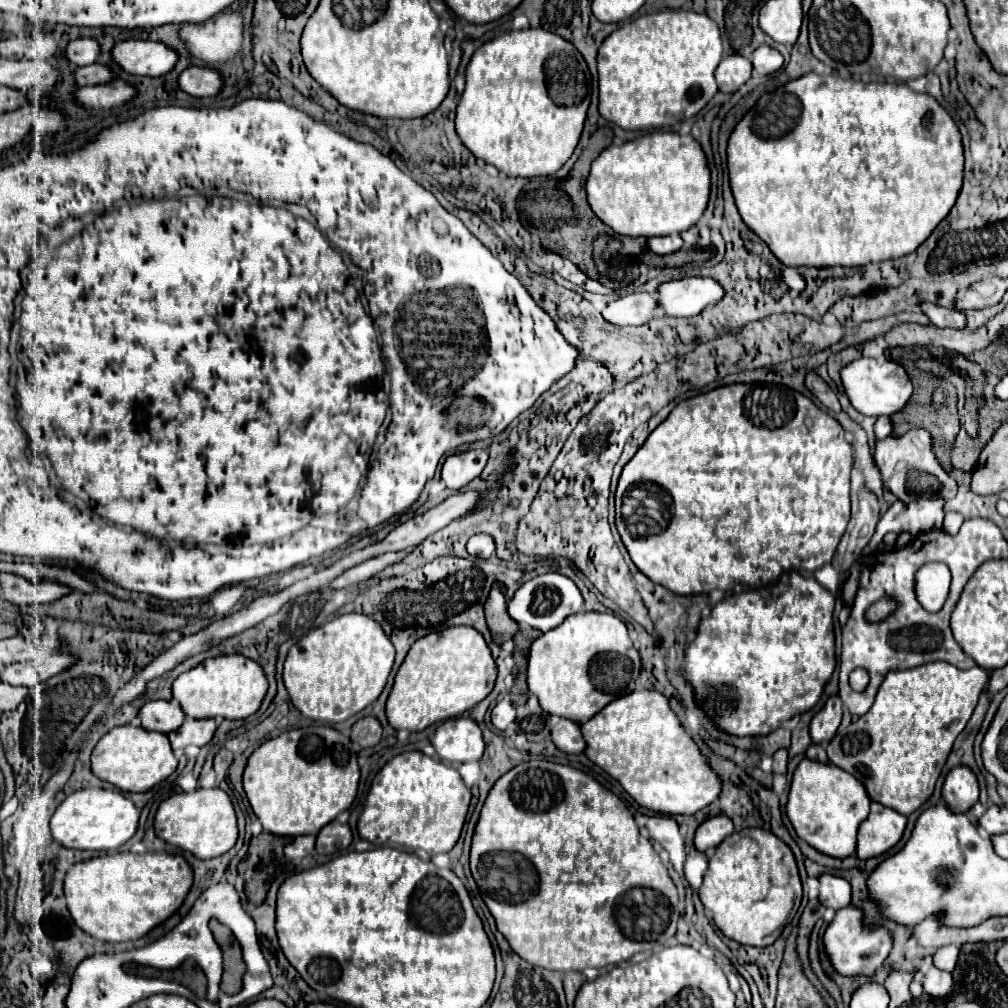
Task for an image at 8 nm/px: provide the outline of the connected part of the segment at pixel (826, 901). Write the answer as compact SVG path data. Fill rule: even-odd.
M830 873L820 875L818 881L820 881L818 899L824 907L838 911L838 909L844 909L844 907L850 905L850 885L848 885L848 881L844 881L842 877L830 875Z

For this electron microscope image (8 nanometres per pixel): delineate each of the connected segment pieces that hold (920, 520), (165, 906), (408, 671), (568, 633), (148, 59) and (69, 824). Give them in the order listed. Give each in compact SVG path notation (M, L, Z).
M920 499L920 501L912 501L912 503L902 503L896 501L890 505L890 509L880 517L876 533L870 541L870 545L864 549L866 555L874 553L882 541L882 537L890 531L894 533L902 533L908 531L912 535L918 533L926 533L932 529L940 529L942 527L942 519L944 519L944 501L930 501L930 499Z
M108 853L74 863L64 877L64 895L74 923L100 941L132 941L166 921L192 887L192 867L170 853Z
M448 627L418 639L400 665L386 701L388 723L394 729L424 731L432 723L458 717L478 705L494 687L496 663L484 637L472 627Z
M590 611L590 613L568 615L568 619L564 619L560 627L532 641L526 681L528 681L528 689L538 697L538 703L546 713L572 719L574 723L586 723L610 701L630 693L632 683L638 679L638 673L640 673L640 657L628 637L626 625L612 613Z
M128 39L112 47L112 59L130 75L160 77L176 65L178 55L158 41Z
M88 787L70 793L54 811L50 819L50 831L56 843L68 849L90 851L114 851L124 845L138 827L138 809L134 803L116 789Z

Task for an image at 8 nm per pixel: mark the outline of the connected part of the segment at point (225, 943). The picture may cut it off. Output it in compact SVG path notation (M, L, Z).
M210 919L210 931L212 931L216 943L220 945L222 953L224 953L224 975L222 975L220 989L228 995L238 993L240 987L242 987L244 971L246 971L240 943L234 939L232 931L216 919Z

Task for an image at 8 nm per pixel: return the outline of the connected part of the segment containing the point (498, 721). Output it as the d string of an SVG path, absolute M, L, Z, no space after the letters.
M504 697L504 699L492 709L492 723L494 723L496 729L504 731L514 719L516 719L516 709L514 709L514 705L510 703L510 699Z

